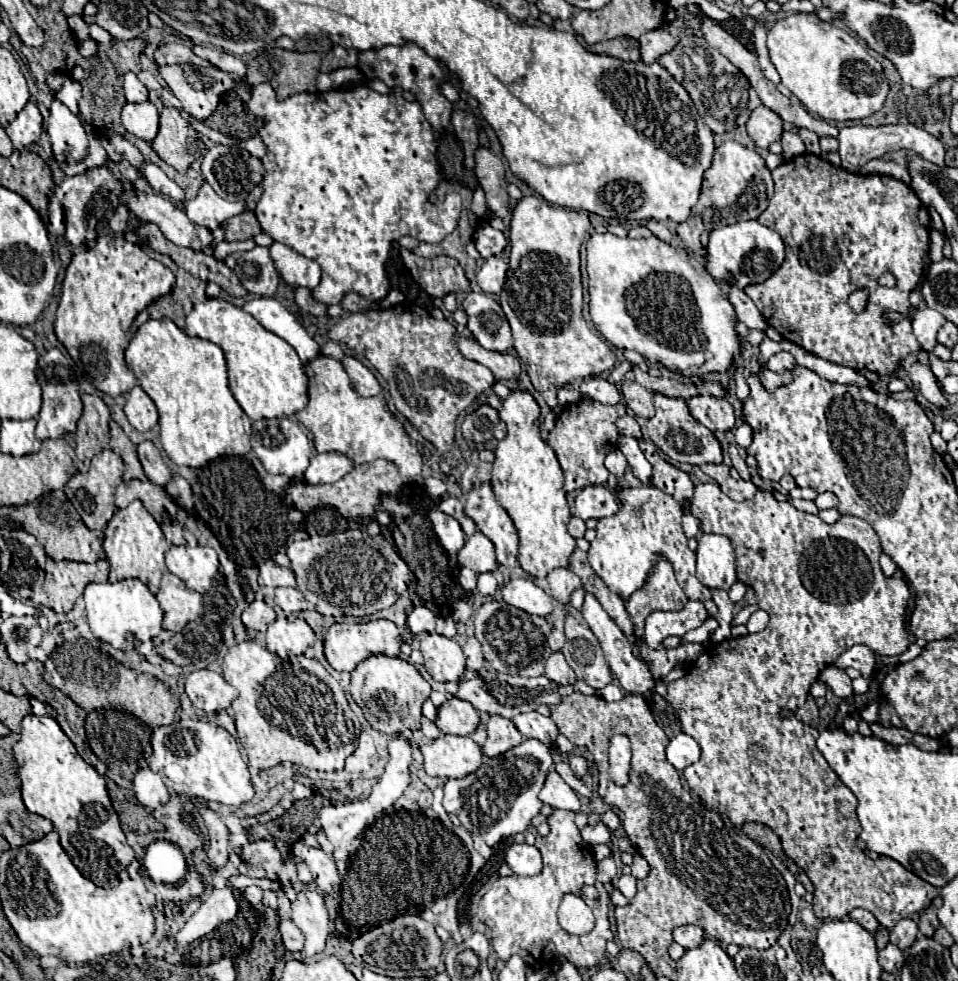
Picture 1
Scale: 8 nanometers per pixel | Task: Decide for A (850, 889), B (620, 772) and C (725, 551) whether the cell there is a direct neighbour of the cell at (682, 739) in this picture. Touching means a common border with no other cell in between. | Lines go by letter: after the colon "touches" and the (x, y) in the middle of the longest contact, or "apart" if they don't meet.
A: touches (699, 747)
B: apart
C: apart

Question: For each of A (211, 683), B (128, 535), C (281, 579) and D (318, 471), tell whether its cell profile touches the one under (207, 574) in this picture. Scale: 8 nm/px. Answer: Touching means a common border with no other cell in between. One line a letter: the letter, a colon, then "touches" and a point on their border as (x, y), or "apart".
A: apart
B: touches (164, 559)
C: apart
D: apart

